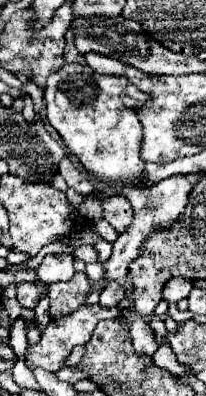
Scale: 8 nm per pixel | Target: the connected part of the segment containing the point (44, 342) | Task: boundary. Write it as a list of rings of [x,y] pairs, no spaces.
[[[95,303],[95,305],[81,305],[77,311],[73,311],[73,313],[67,315],[67,317],[63,317],[61,321],[49,323],[49,325],[45,327],[45,331],[41,333],[41,341],[39,341],[37,345],[29,347],[25,357],[29,359],[29,363],[33,363],[33,365],[37,365],[37,367],[43,367],[43,369],[47,369],[47,371],[51,371],[51,373],[55,373],[55,371],[59,371],[61,361],[71,353],[71,349],[73,349],[75,345],[85,345],[85,343],[89,341],[89,337],[91,337],[95,325],[97,325],[99,321],[103,321],[103,319],[117,319],[121,313],[123,313],[123,309],[117,307],[117,305],[115,305],[115,307],[103,307],[103,305],[99,305],[99,303]]]

